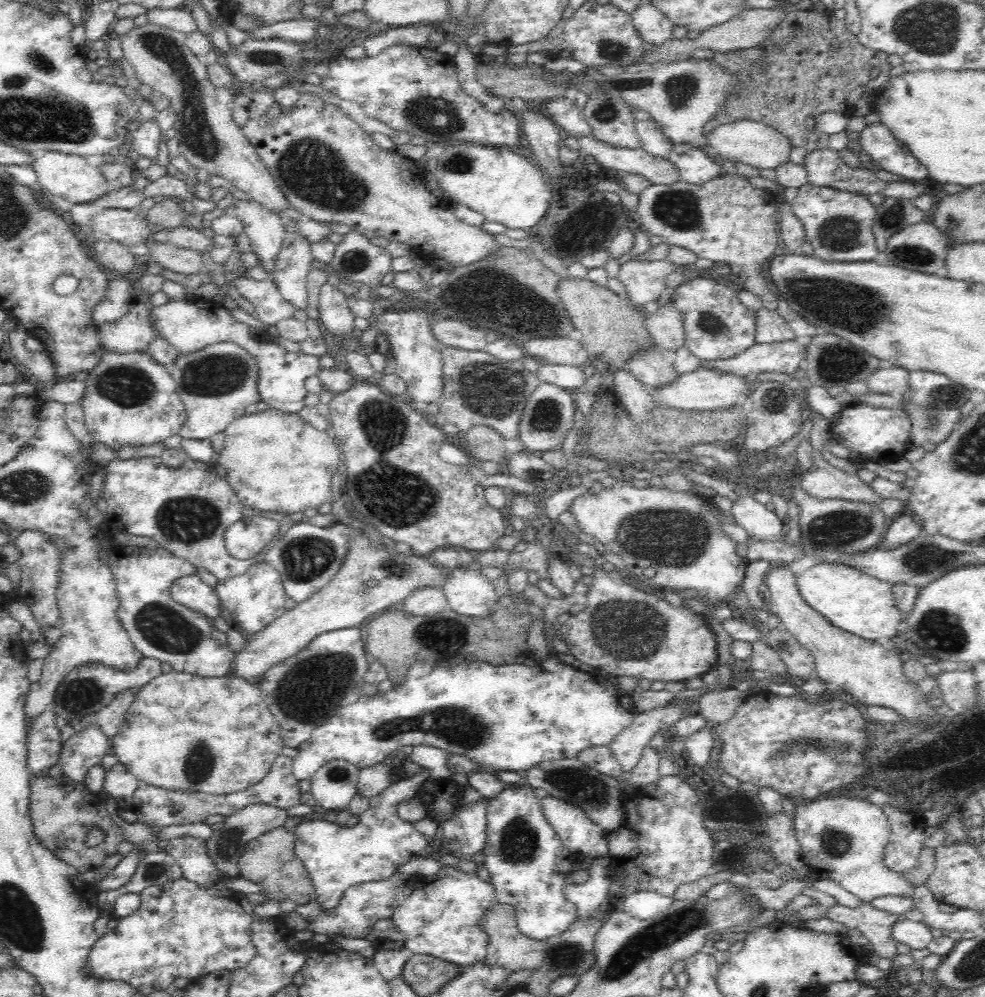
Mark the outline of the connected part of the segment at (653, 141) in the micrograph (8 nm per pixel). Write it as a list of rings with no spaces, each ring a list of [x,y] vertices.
[[[634,112],[635,129],[638,133],[642,150],[648,154],[668,160],[674,141],[645,112]]]

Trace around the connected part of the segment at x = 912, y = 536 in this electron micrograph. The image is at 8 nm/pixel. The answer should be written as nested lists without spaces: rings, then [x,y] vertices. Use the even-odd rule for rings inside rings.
[[[902,511],[889,522],[885,536],[879,548],[884,551],[897,550],[905,545],[910,545],[921,536],[920,525],[908,512]]]

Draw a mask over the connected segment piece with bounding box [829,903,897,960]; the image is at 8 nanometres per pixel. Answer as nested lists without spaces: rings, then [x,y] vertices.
[[[863,903],[858,908],[837,905],[829,908],[829,919],[842,924],[847,930],[858,930],[873,947],[875,954],[891,960],[897,956],[897,943],[890,935],[890,927],[897,922],[897,916],[878,908],[871,903]]]

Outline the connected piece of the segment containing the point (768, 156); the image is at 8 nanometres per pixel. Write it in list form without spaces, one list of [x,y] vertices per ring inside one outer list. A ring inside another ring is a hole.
[[[735,120],[715,126],[709,133],[703,134],[703,147],[718,152],[719,162],[723,167],[732,168],[733,163],[746,164],[759,170],[772,170],[786,162],[792,148],[789,140],[778,131],[763,122],[752,120]]]

